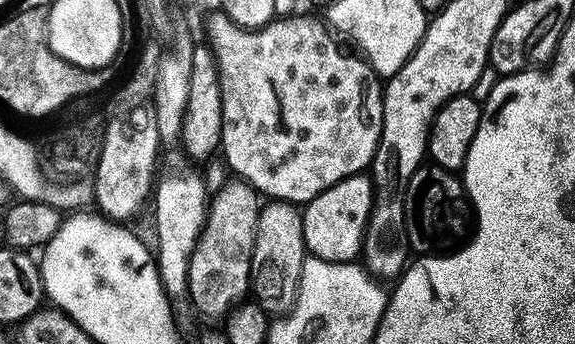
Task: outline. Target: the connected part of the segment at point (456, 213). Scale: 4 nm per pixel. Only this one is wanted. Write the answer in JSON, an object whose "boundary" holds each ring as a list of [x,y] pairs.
{"boundary":[[[426,163],[421,166],[419,171],[415,171],[415,175],[410,179],[409,187],[405,191],[405,222],[409,243],[414,254],[445,255],[456,250],[470,236],[474,221],[475,214],[469,194],[465,192],[465,182],[458,174],[432,163]]]}

